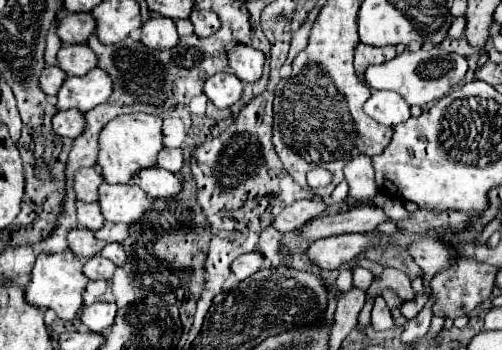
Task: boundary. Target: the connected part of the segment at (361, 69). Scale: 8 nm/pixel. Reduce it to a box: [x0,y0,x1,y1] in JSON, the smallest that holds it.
[354,44,396,82]

